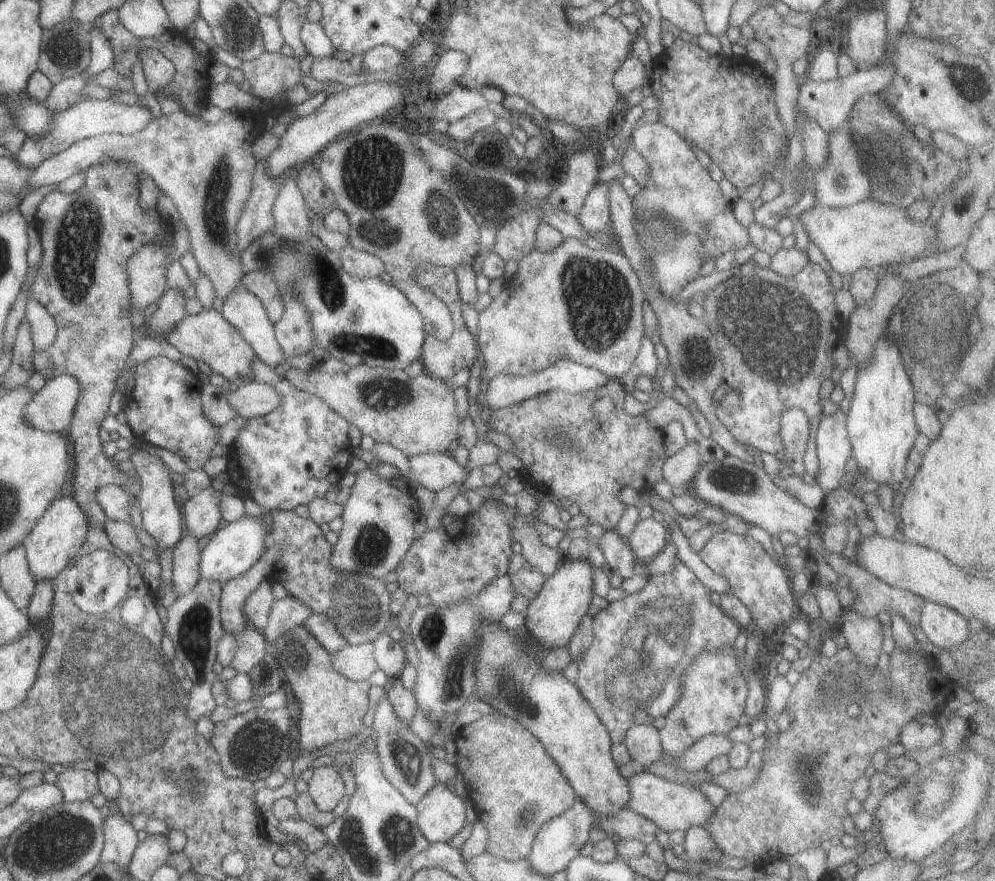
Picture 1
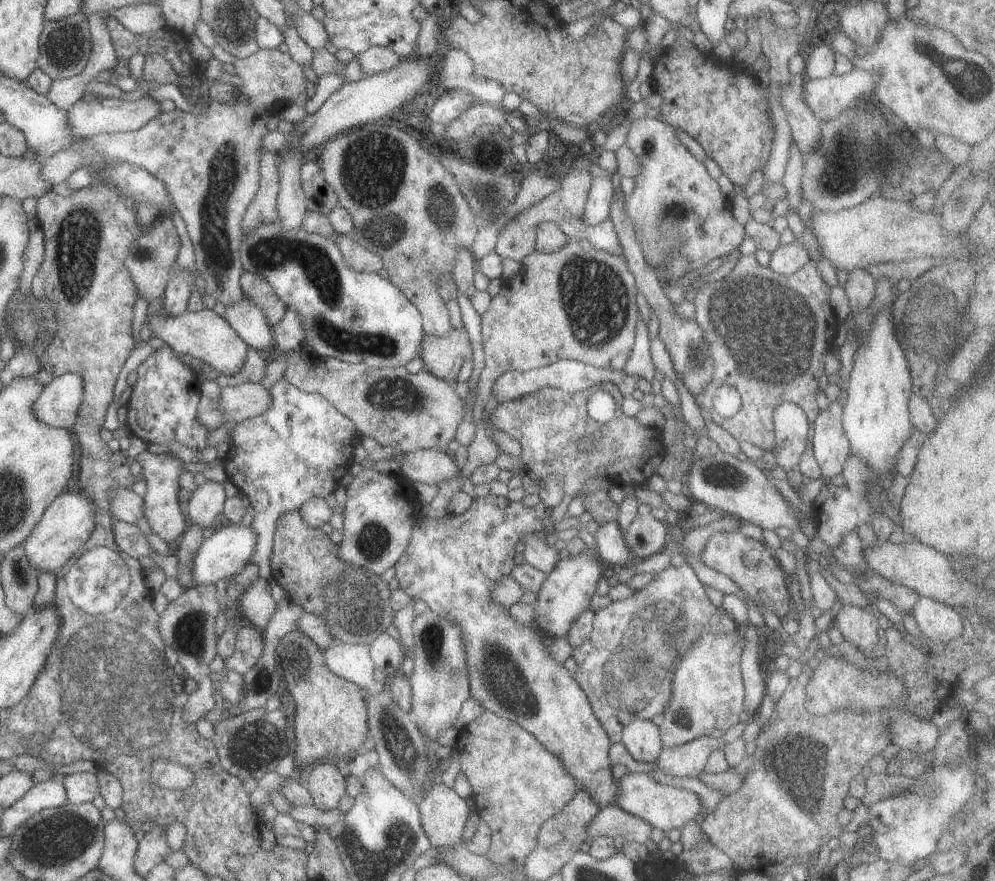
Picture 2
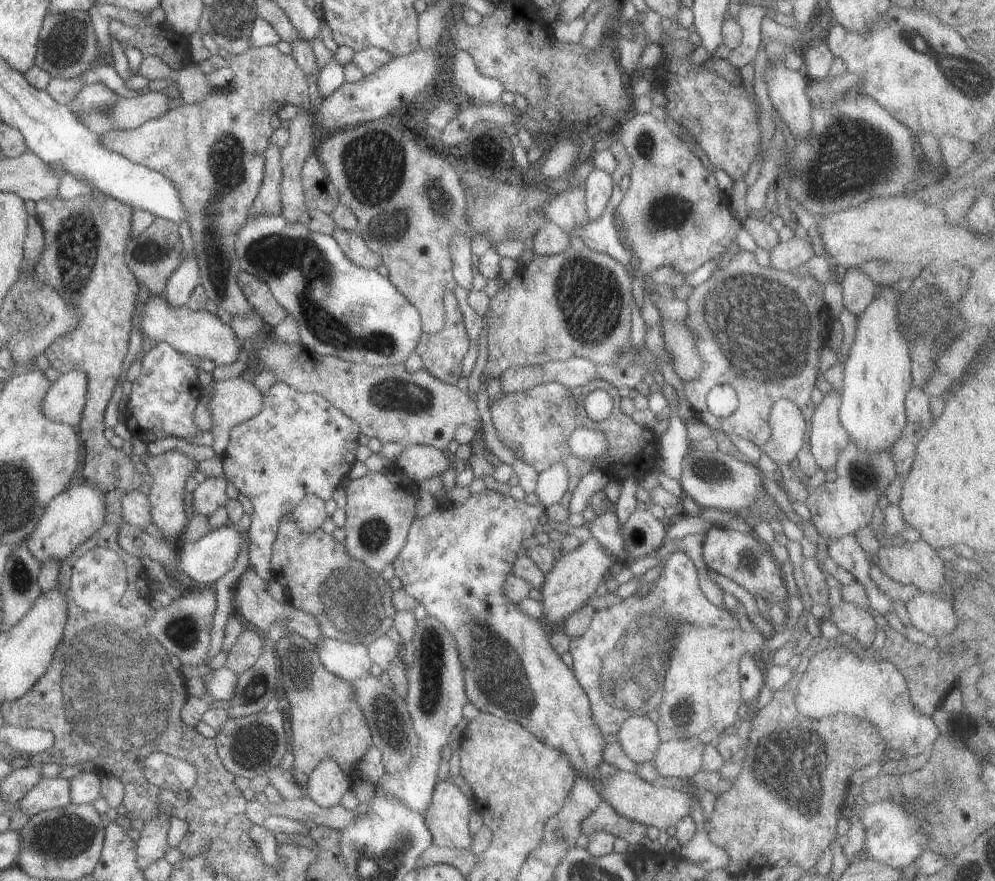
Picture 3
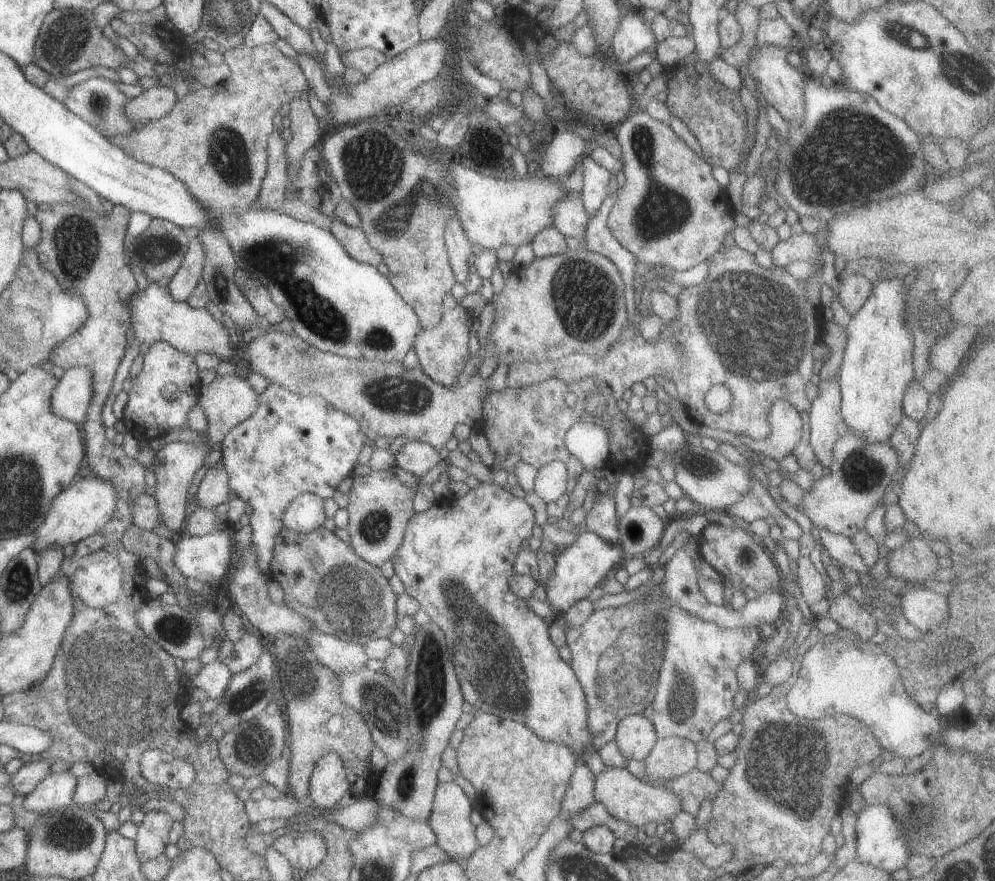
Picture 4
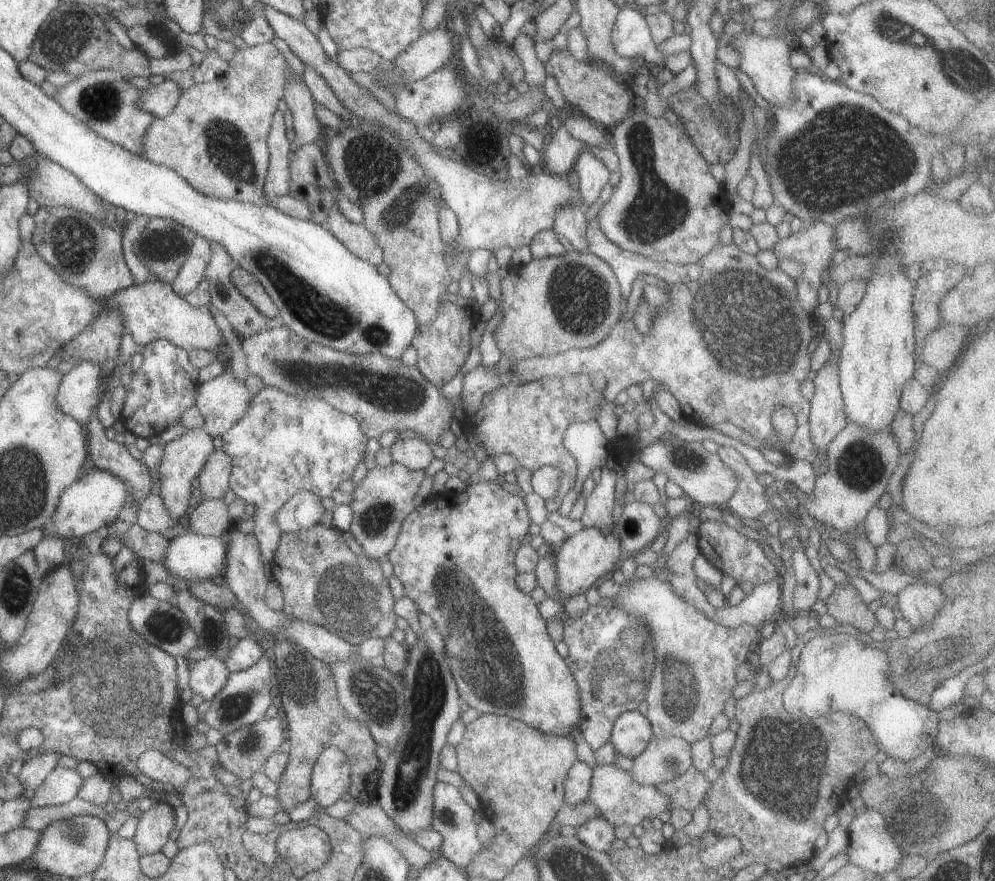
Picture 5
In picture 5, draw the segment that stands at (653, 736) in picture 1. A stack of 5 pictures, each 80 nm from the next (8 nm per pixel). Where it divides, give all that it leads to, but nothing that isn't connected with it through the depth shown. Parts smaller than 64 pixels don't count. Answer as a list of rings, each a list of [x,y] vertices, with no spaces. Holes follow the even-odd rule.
[[[637,709],[615,716],[608,742],[616,753],[631,759],[645,750],[649,740],[652,740],[649,722]]]

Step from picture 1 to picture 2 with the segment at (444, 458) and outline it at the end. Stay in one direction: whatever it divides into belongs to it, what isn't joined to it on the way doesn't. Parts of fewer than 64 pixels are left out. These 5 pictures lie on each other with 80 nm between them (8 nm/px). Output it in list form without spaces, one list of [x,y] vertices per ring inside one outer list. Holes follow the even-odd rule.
[[[417,449],[402,456],[400,475],[409,483],[437,485],[448,478],[457,478],[457,466],[449,452]]]

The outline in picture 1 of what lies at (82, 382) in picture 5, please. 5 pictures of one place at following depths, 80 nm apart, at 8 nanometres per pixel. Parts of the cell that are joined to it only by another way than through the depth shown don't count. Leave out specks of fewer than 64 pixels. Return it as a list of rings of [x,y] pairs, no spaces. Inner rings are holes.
[[[57,375],[32,393],[22,417],[29,427],[48,433],[64,433],[79,394],[76,378]]]

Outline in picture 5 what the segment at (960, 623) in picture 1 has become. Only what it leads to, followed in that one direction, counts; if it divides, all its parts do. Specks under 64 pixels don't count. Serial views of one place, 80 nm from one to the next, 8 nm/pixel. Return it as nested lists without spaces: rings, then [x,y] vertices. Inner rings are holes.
[[[918,580],[899,590],[892,605],[900,617],[917,631],[943,606],[943,594],[936,583]]]

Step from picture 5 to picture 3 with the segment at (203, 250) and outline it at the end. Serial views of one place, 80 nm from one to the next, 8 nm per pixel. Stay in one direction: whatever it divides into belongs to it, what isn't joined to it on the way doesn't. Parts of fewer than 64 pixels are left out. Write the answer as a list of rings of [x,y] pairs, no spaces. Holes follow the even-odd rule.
[[[194,250],[182,257],[179,266],[168,276],[161,294],[171,307],[183,307],[191,291],[200,284]]]

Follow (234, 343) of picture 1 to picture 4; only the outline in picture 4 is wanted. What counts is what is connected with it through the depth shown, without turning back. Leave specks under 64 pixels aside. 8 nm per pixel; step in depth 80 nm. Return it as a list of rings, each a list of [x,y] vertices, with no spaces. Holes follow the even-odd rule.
[[[148,282],[143,292],[133,293],[127,300],[127,310],[130,310],[130,330],[140,343],[150,345],[165,341],[169,346],[192,356],[204,352],[215,354],[221,361],[233,361],[235,348],[229,342],[227,329],[218,320],[214,320],[205,308],[196,309],[186,301],[173,300],[168,290],[157,283]]]

